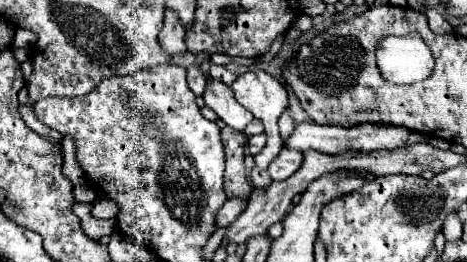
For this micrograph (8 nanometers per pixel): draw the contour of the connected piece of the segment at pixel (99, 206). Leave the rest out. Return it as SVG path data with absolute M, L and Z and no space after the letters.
M103 199L103 201L97 201L93 205L93 211L97 217L103 217L103 219L115 219L117 213L119 213L119 205L111 199Z

